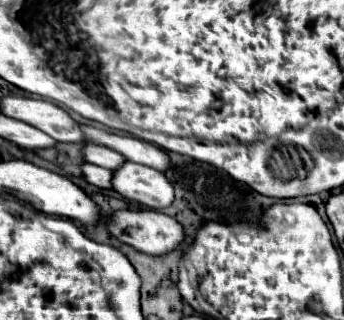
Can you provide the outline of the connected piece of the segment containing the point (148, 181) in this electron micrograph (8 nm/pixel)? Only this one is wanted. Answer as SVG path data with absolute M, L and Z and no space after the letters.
M125 161L113 171L111 189L127 201L145 205L149 209L169 207L173 203L173 187L165 175L147 165Z

